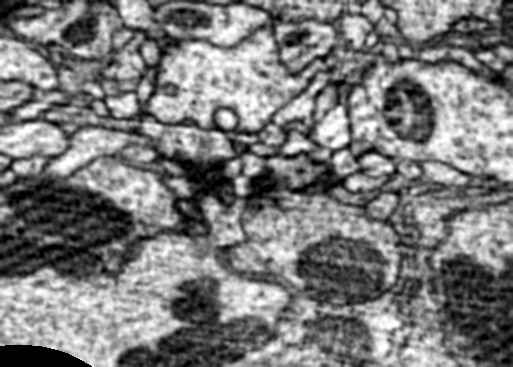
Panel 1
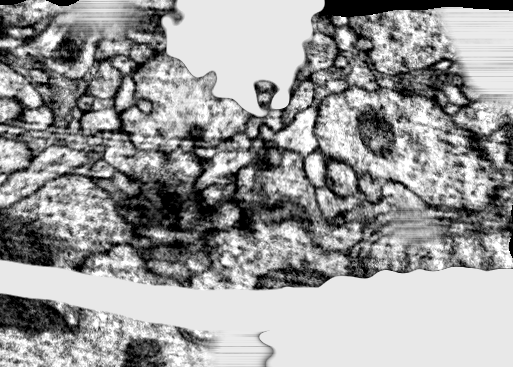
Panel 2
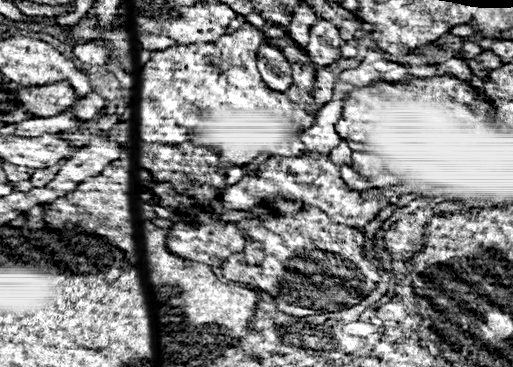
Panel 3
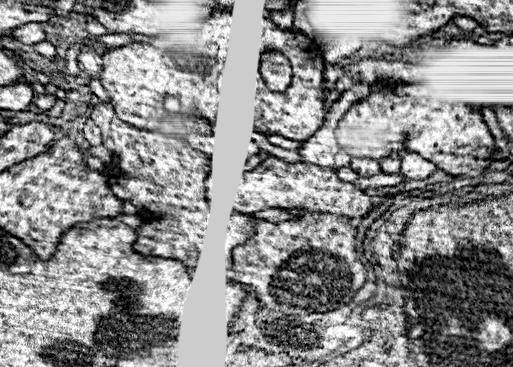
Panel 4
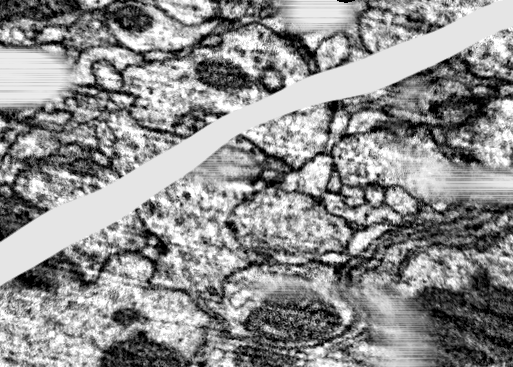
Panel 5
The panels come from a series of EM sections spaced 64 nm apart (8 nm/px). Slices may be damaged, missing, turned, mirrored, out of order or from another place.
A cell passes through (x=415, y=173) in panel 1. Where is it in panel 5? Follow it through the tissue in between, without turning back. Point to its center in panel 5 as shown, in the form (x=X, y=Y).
(x=376, y=196)

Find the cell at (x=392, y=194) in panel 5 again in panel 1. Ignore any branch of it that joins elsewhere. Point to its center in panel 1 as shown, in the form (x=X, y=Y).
(x=441, y=174)

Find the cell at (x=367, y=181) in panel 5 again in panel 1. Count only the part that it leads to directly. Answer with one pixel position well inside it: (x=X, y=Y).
(x=446, y=114)

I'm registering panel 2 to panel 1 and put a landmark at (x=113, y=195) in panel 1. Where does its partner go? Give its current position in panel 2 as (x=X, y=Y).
(x=64, y=214)

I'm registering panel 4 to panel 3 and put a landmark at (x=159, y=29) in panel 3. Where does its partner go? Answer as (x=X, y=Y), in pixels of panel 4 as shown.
(x=124, y=19)

